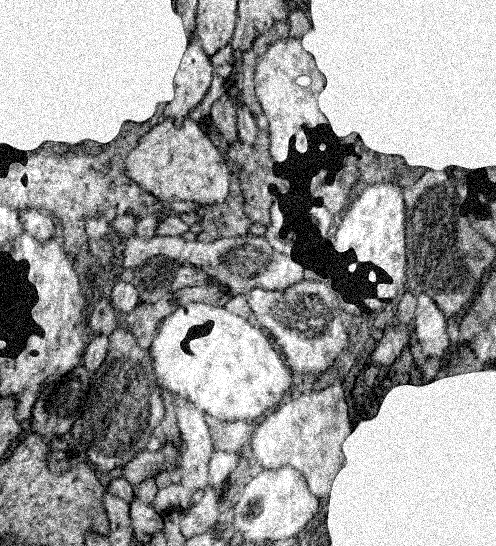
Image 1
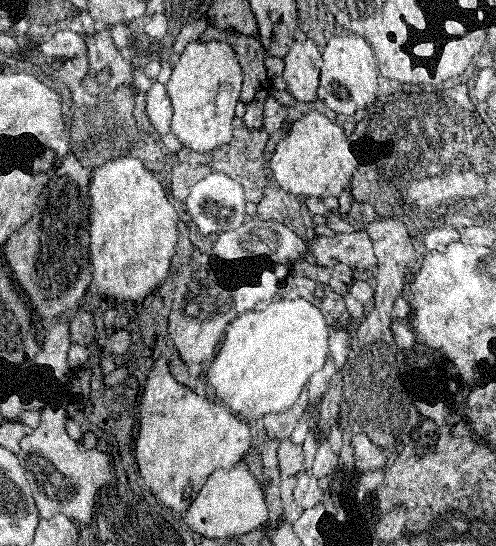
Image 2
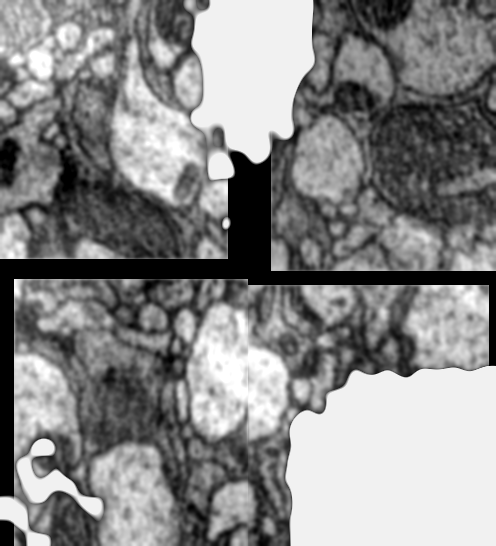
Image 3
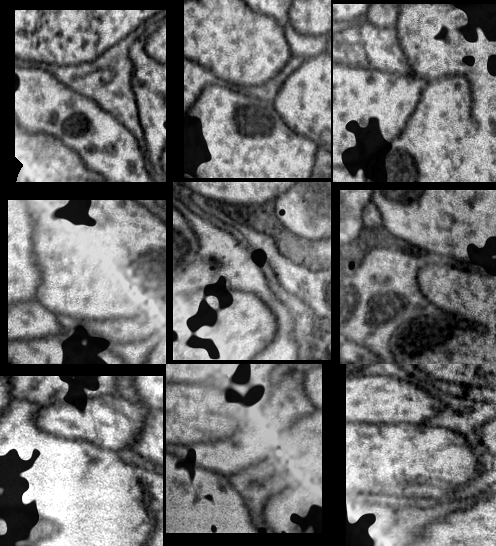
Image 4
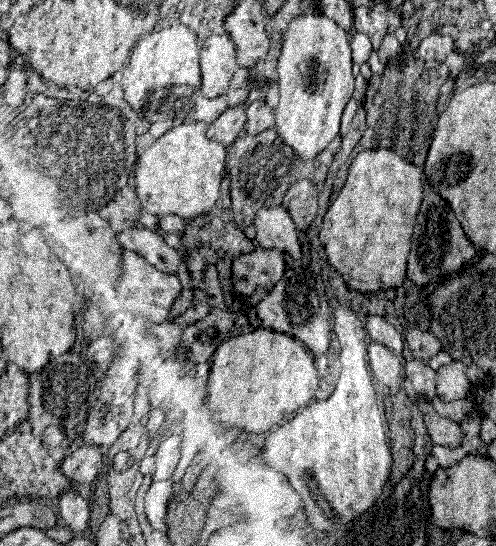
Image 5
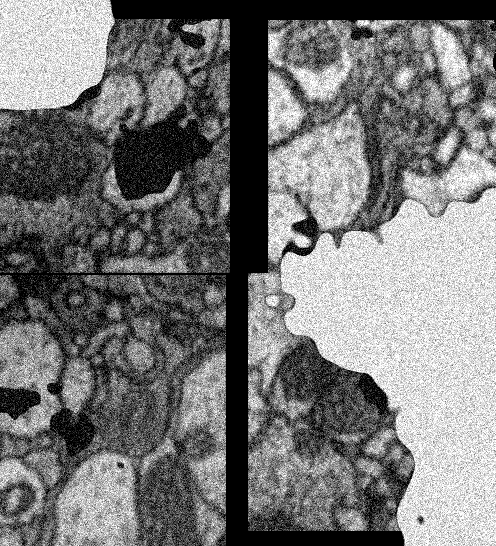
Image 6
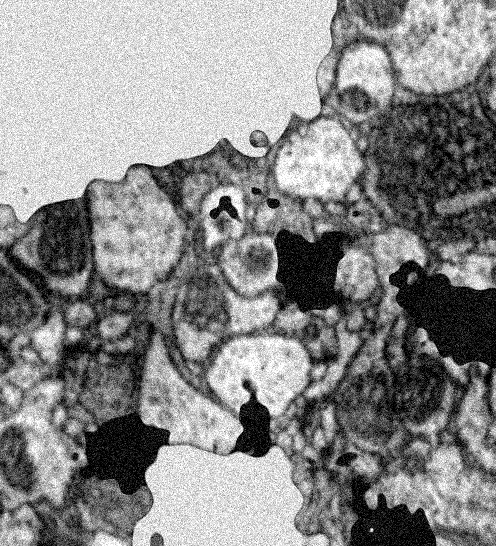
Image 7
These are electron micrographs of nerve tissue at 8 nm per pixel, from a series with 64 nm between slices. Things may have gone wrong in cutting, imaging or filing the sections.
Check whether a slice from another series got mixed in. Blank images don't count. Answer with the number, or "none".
4

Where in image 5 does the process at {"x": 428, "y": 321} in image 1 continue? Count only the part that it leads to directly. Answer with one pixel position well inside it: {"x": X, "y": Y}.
{"x": 450, "y": 383}

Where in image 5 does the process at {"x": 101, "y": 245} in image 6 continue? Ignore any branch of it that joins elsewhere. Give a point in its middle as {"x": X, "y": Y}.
{"x": 123, "y": 212}

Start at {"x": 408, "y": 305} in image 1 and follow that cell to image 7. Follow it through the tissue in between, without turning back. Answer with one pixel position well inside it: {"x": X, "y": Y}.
{"x": 80, "y": 314}

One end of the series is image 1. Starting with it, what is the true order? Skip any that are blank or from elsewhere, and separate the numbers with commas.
1, 6, 2, 7, 3, 5

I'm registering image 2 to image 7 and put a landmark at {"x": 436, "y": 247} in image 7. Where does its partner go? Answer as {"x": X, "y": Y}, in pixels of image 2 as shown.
{"x": 421, "y": 236}

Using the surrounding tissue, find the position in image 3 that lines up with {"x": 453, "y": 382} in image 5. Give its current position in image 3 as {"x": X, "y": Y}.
{"x": 38, "y": 68}

